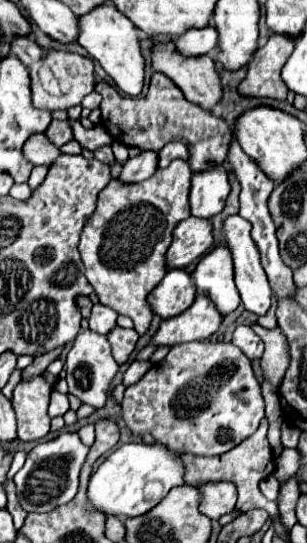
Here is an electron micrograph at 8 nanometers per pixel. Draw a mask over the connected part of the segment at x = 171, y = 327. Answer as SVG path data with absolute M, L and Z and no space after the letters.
M198 294L194 304L186 312L160 324L156 336L152 338L152 344L174 346L180 342L206 340L220 328L222 320L224 316L218 312L216 304L206 294Z

